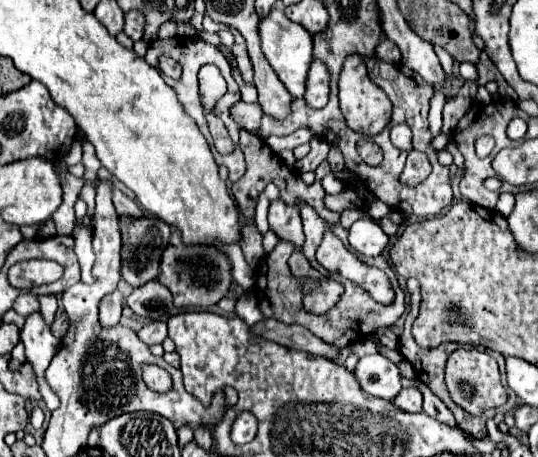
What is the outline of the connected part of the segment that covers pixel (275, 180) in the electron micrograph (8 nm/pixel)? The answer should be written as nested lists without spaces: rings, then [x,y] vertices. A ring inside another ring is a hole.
[[[242,130],[242,134],[240,134],[240,150],[242,150],[244,156],[246,156],[246,174],[244,174],[242,180],[238,180],[238,182],[232,186],[232,196],[234,196],[236,204],[240,206],[240,212],[242,212],[246,218],[254,218],[254,208],[256,208],[256,202],[258,202],[258,194],[268,186],[268,182],[272,182],[272,184],[276,184],[278,190],[280,190],[280,200],[286,202],[288,206],[296,206],[296,208],[298,208],[298,200],[300,200],[300,202],[312,206],[312,208],[318,212],[318,216],[324,218],[326,222],[338,224],[340,216],[334,214],[334,212],[330,212],[330,210],[326,210],[326,206],[324,206],[324,202],[322,202],[322,198],[324,198],[326,192],[322,190],[320,180],[322,180],[322,176],[326,176],[326,174],[330,172],[330,164],[328,164],[326,160],[320,164],[320,172],[318,172],[318,176],[316,176],[316,182],[308,186],[308,184],[302,182],[300,174],[298,174],[294,168],[286,166],[286,164],[282,162],[282,158],[280,158],[278,154],[274,154],[274,152],[270,150],[270,146],[264,144],[262,138],[250,134],[248,130]]]

